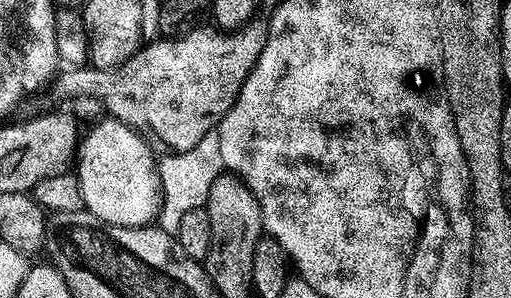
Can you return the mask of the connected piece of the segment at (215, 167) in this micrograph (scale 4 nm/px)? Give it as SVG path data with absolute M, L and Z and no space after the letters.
M217 131L207 133L190 150L167 153L164 157L166 157L164 160L162 158L159 161L157 169L160 176L161 203L156 222L164 233L176 238L178 229L182 224L183 215L187 211L207 205L210 186L225 171L219 133Z

